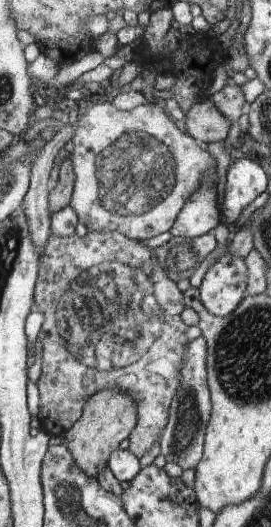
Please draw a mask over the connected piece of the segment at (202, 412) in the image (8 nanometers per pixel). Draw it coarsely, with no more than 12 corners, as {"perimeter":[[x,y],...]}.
{"perimeter":[[191,339],[160,439],[167,463],[199,465],[211,419],[208,343]]}

